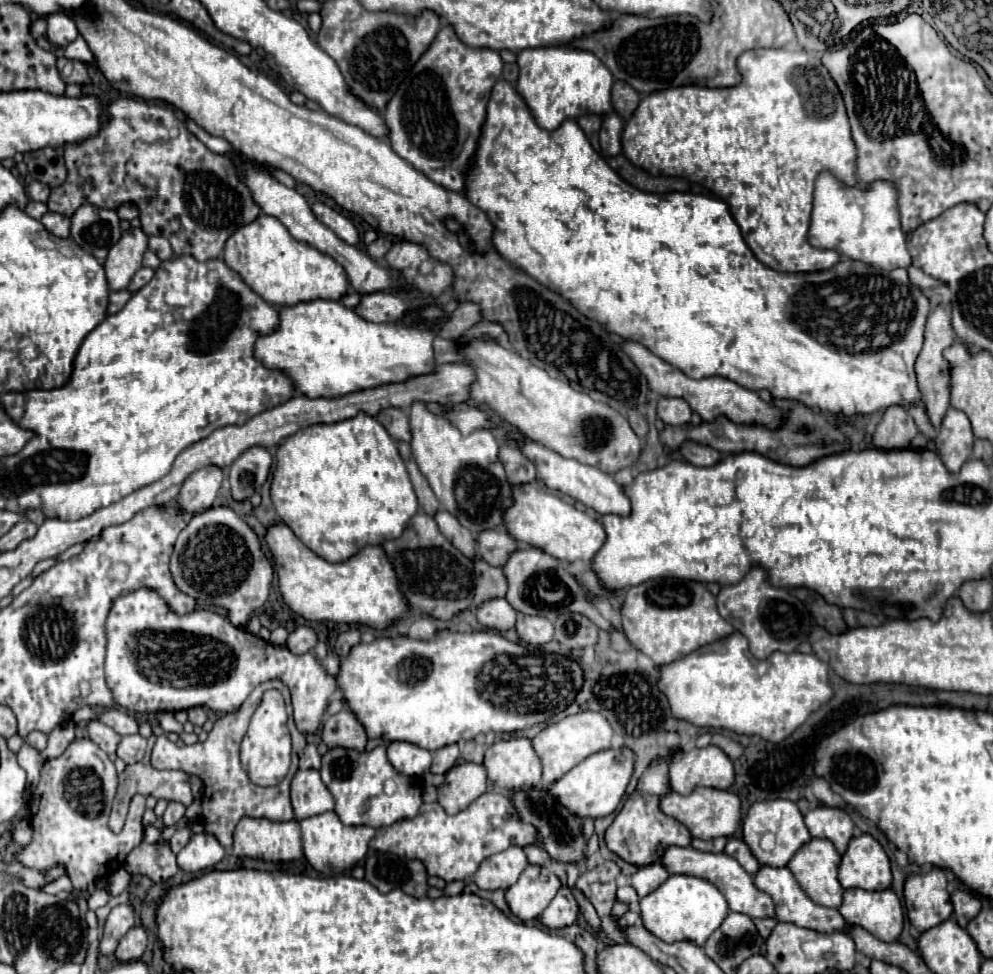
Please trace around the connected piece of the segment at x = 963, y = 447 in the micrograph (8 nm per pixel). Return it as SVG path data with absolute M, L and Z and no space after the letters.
M949 407L941 425L941 433L935 439L937 453L941 455L949 473L959 473L963 463L971 459L973 443L975 435L969 417L963 411Z

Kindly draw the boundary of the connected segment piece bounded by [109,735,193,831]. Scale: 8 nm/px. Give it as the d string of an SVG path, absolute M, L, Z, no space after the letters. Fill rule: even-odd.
M155 735L149 737L149 745L147 745L147 753L145 757L135 763L135 765L129 765L121 775L119 775L119 787L117 787L117 795L115 795L115 801L113 801L113 811L111 811L111 819L109 819L109 825L113 831L119 831L125 823L125 815L127 815L127 809L129 809L129 801L135 793L141 793L141 795L153 795L155 799L167 799L167 801L181 801L185 805L191 805L193 803L193 793L191 793L191 783L189 783L189 773L185 771L157 771L151 767L149 763L149 757L151 757L151 747L155 743ZM179 795L189 795L187 799L181 799Z

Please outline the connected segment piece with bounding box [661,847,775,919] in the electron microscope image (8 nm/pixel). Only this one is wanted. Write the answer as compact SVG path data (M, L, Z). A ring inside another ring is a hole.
M679 847L679 849L667 849L661 863L671 875L675 875L675 873L695 875L695 877L701 877L701 879L707 879L709 883L713 883L725 895L731 911L745 913L753 919L775 917L775 905L773 905L771 897L767 897L767 893L759 891L753 883L753 877L733 857L729 857L725 853L703 853L693 847Z

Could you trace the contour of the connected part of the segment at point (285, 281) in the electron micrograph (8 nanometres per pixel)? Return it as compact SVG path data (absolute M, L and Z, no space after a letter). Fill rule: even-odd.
M259 215L251 225L239 229L239 233L227 241L223 259L257 295L275 307L293 307L315 299L341 301L347 295L349 279L343 267L317 249L295 241L285 225L271 215Z

